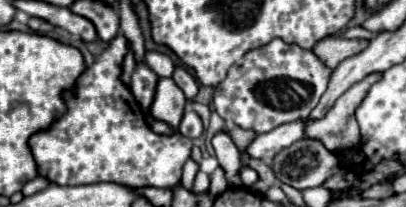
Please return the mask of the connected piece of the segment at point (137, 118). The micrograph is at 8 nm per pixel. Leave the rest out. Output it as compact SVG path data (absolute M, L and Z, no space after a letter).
M122 33L110 41L110 47L96 57L94 65L88 67L76 85L76 97L66 97L68 113L62 115L48 131L36 133L30 137L30 149L38 163L40 175L56 185L80 185L80 183L100 183L112 181L128 187L152 185L160 189L172 189L180 183L182 167L190 157L192 141L178 131L172 135L158 135L148 125L142 107L136 103L134 95L126 85L120 83L120 63L126 55L126 37Z

